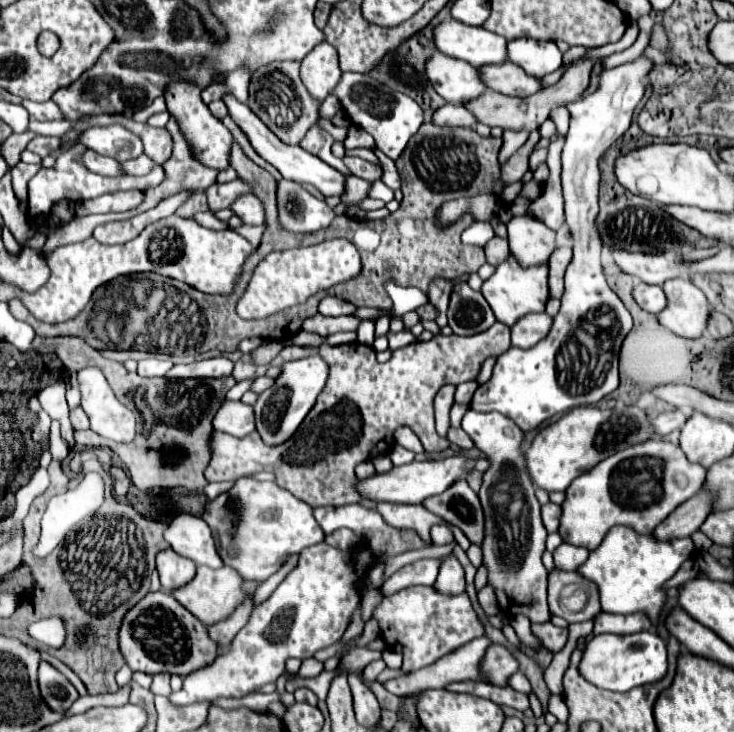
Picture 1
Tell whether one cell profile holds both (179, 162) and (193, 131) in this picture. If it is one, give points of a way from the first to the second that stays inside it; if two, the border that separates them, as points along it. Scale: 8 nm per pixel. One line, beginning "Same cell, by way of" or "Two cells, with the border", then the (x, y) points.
Two cells, with the border (172, 118), (177, 121), (184, 138), (190, 145), (190, 150), (193, 151), (193, 155), (204, 166), (213, 168), (219, 173)

